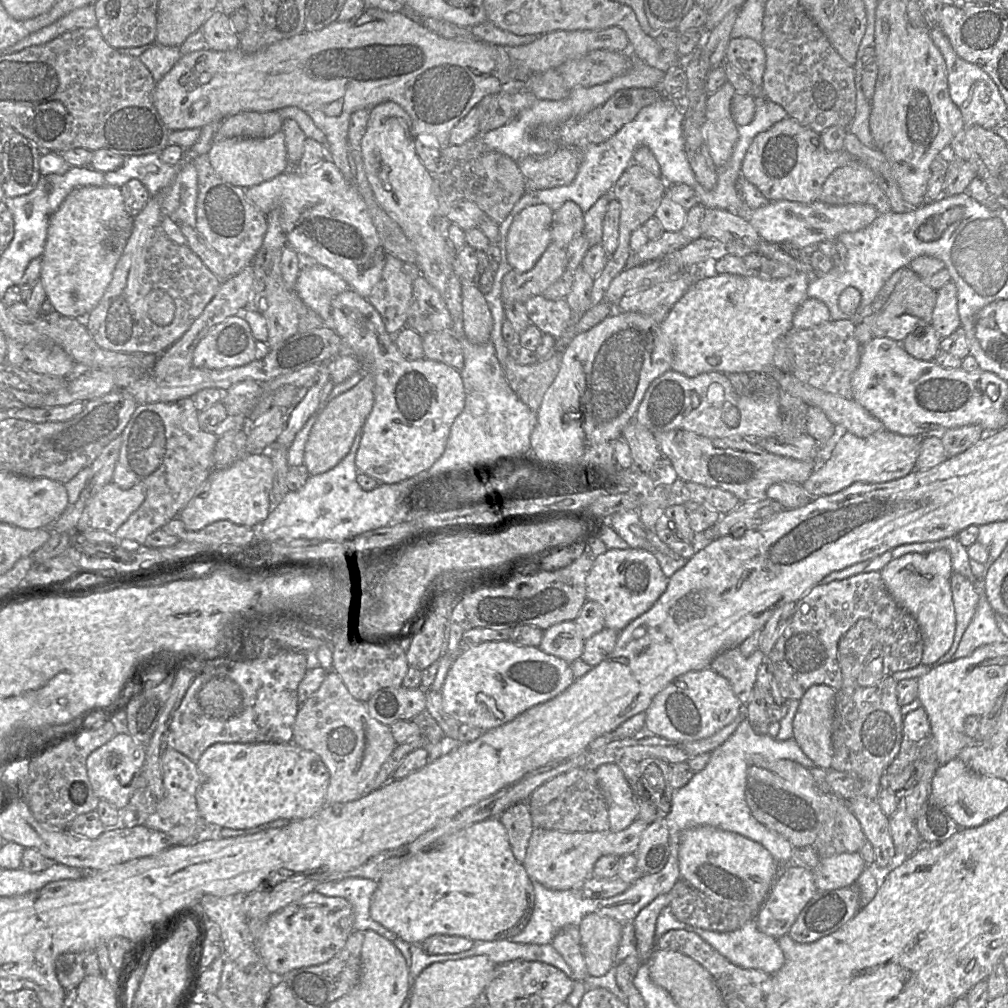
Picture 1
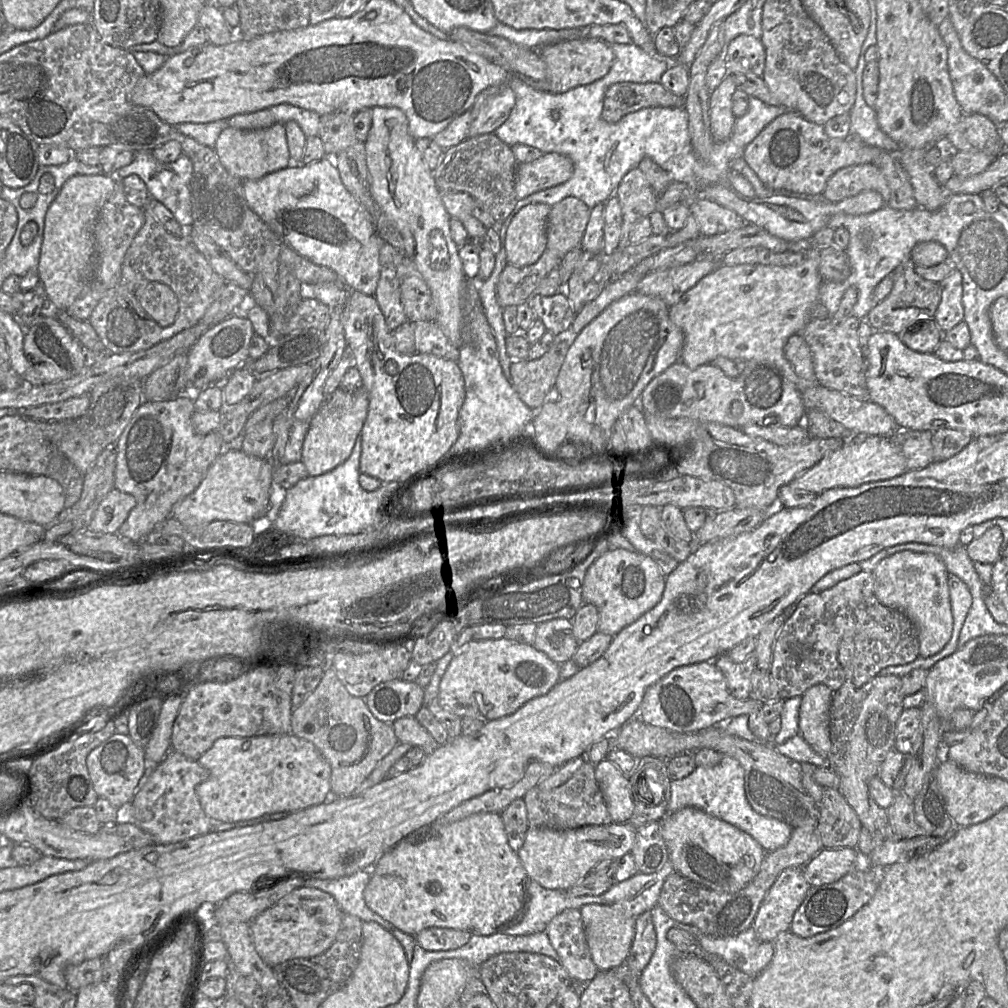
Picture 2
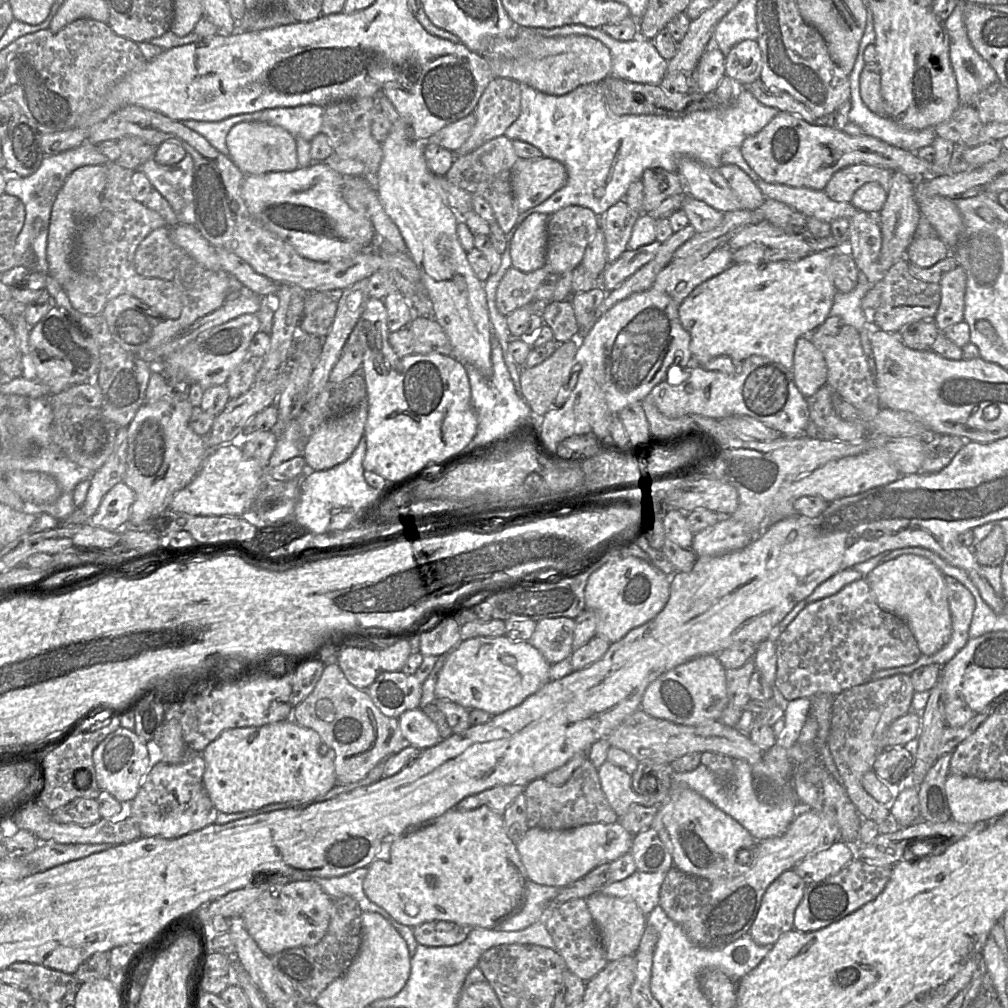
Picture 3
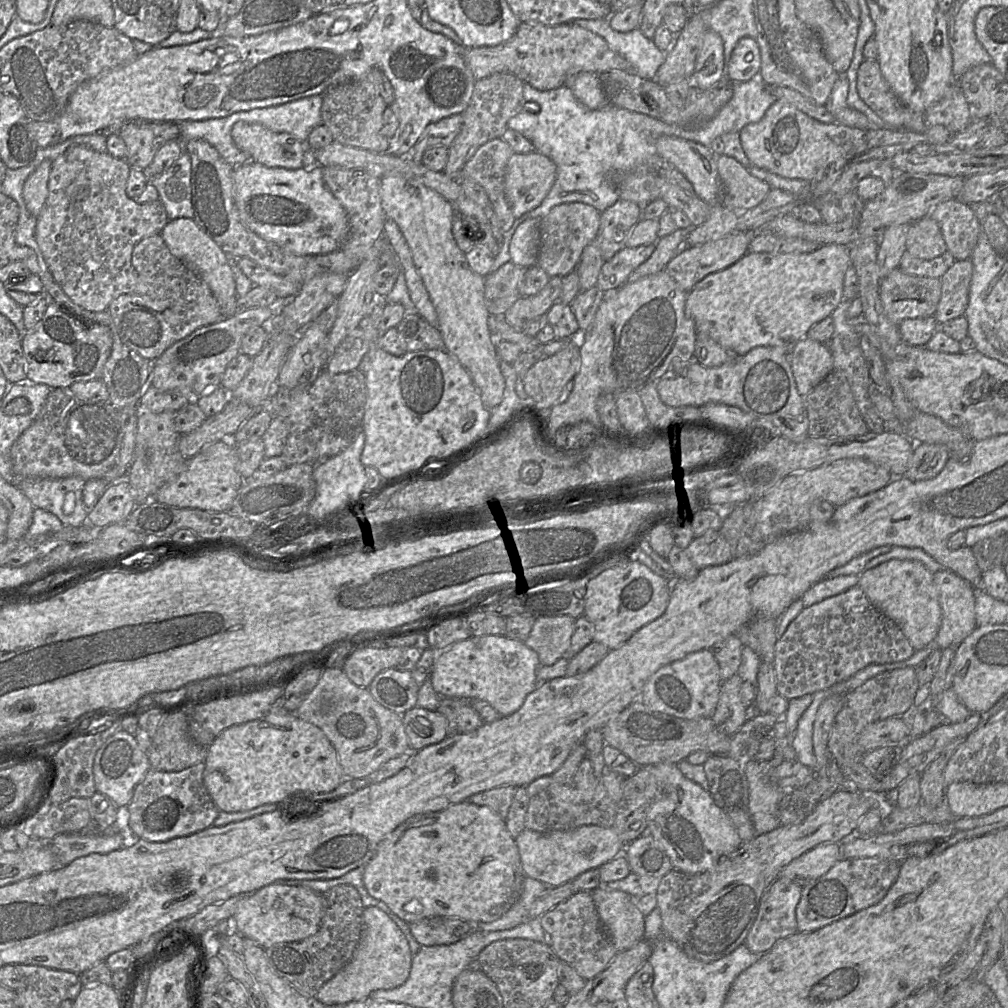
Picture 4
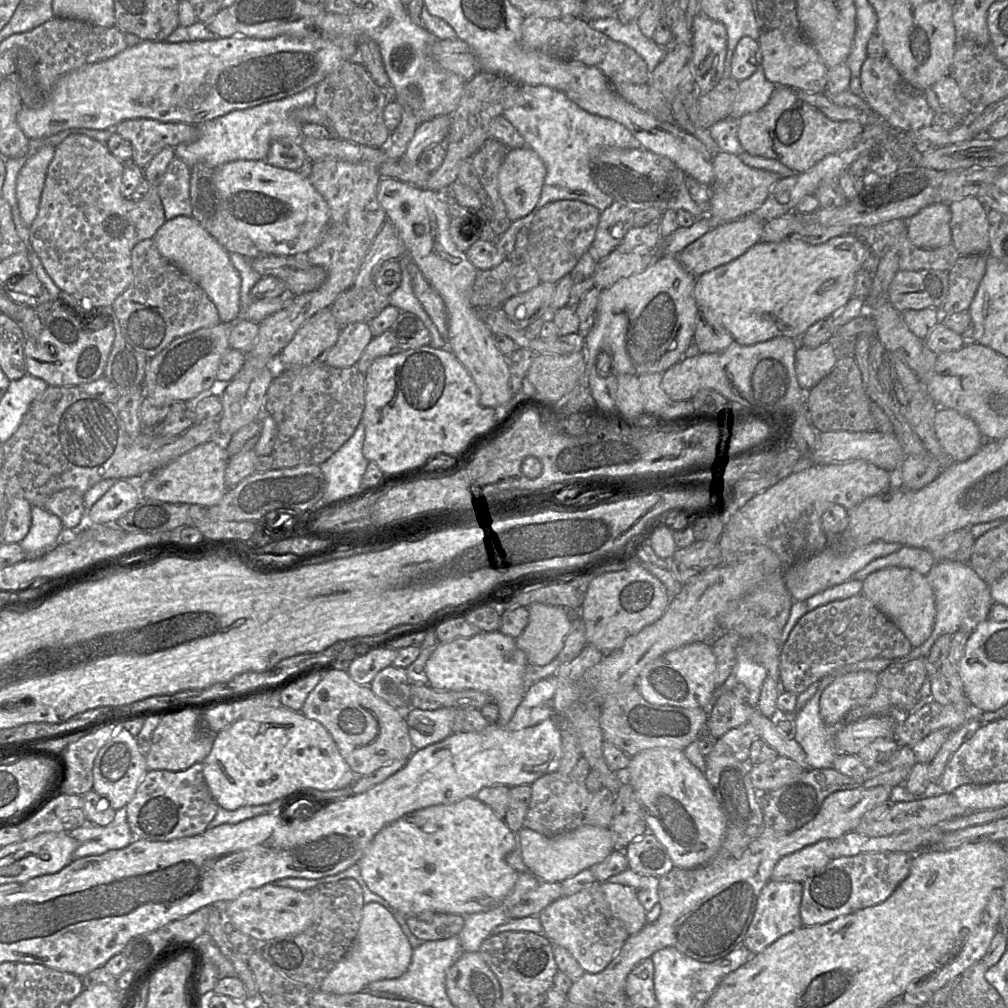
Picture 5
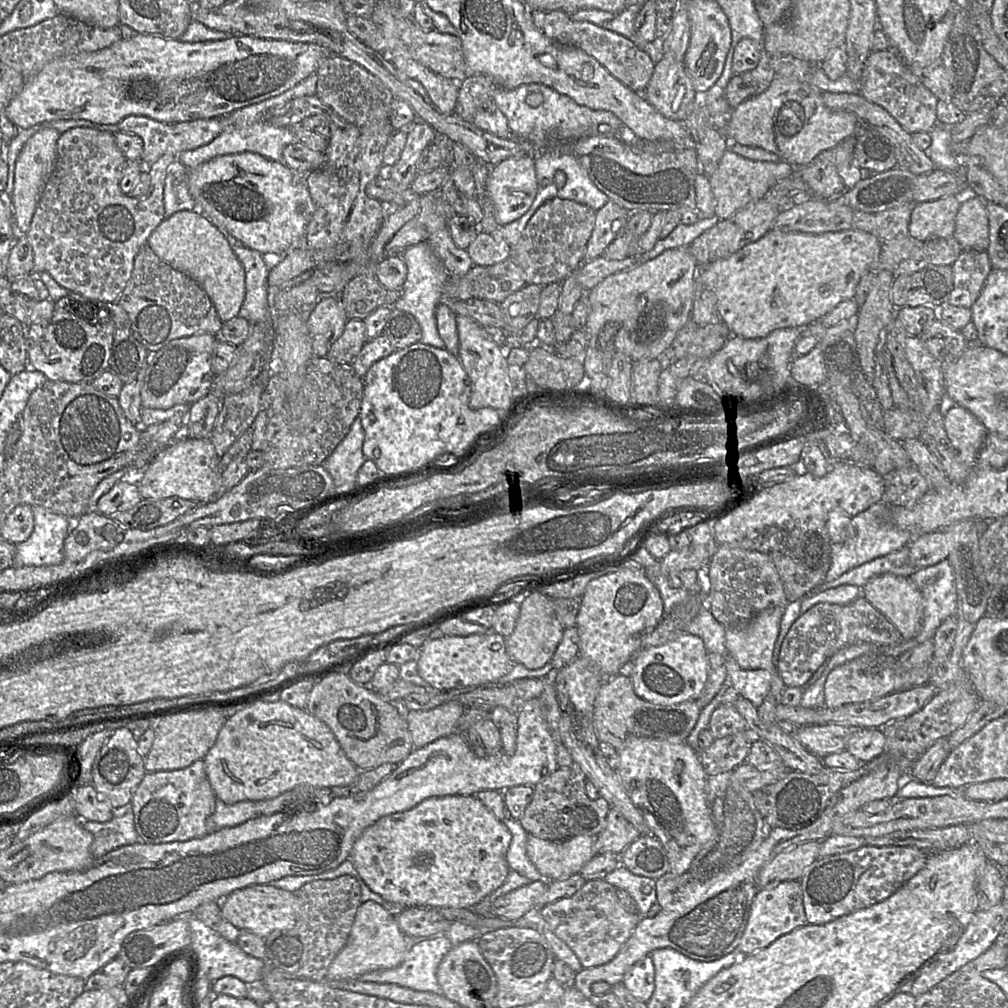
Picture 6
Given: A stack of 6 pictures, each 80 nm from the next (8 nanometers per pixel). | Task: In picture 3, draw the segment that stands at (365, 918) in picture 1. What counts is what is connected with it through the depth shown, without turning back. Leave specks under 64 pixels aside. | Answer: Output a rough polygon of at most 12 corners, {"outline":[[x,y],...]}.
{"outline":[[368,867],[338,877],[306,877],[332,899],[350,896],[363,912],[392,916],[363,890]]}

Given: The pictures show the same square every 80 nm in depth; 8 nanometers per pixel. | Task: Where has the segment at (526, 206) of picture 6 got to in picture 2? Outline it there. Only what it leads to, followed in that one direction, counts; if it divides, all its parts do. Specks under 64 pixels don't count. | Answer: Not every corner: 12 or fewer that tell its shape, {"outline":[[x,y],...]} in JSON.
{"outline":[[548,153],[518,164],[517,200],[567,182],[572,160]]}

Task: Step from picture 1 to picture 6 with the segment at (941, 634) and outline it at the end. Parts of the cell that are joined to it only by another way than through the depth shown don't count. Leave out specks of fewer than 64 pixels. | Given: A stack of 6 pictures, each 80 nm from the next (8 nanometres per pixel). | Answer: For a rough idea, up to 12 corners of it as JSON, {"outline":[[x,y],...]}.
{"outline":[[877,576],[862,594],[903,640],[920,633],[924,600],[909,577]]}

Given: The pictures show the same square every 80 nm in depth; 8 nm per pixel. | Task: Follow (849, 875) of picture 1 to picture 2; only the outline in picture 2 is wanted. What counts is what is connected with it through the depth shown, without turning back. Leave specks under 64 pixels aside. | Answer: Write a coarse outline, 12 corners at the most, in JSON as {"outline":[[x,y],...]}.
{"outline":[[822,848],[803,867],[810,886],[855,868],[855,848]]}

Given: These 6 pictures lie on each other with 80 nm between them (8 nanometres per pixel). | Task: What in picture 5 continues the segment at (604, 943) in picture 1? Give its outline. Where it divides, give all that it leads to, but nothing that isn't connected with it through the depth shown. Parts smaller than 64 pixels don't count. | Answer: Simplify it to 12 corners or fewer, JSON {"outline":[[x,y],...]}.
{"outline":[[608,882],[601,889],[629,936],[646,925],[634,889]]}

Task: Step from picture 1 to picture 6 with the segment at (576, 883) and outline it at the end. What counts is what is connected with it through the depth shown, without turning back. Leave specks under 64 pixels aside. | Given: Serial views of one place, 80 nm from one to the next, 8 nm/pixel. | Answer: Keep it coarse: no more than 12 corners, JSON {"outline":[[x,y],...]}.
{"outline":[[528,833],[526,852],[545,880],[579,873],[595,837],[551,841]]}

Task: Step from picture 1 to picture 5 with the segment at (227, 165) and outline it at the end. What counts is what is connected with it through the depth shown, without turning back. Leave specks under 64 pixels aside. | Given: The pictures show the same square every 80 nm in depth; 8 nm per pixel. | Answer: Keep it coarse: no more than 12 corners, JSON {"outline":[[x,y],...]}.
{"outline":[[274,141],[268,164],[291,171],[307,160],[300,141]]}

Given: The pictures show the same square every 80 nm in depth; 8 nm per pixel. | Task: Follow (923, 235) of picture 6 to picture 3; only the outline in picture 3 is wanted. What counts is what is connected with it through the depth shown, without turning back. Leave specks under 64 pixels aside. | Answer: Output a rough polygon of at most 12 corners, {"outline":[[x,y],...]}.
{"outline":[[937,236],[916,237],[905,257],[929,268],[949,255]]}

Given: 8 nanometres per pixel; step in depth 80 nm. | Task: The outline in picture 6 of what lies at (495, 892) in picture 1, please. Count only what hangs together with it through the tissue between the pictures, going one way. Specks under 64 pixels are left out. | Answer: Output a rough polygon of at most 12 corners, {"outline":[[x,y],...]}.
{"outline":[[475,795],[381,817],[350,859],[388,902],[472,908],[512,835]]}

